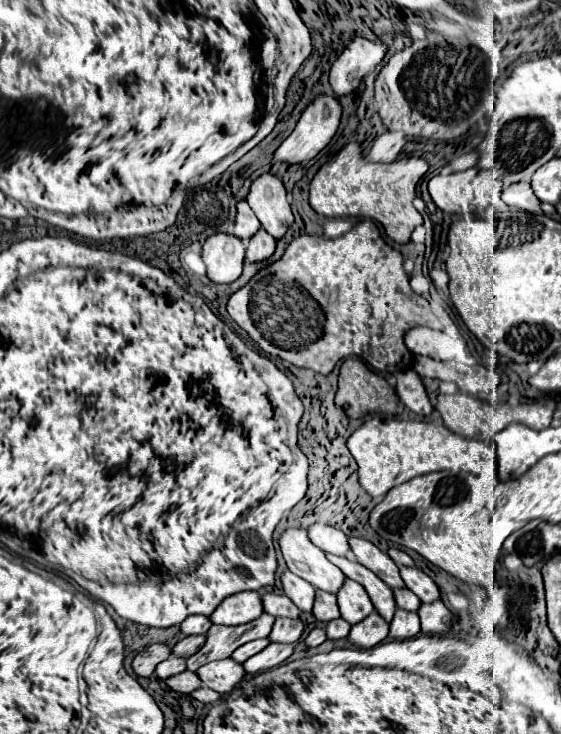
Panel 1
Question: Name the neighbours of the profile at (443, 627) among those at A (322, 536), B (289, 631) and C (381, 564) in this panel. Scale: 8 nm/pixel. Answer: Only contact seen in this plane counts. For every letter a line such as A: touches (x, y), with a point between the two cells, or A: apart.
A: apart
B: apart
C: apart

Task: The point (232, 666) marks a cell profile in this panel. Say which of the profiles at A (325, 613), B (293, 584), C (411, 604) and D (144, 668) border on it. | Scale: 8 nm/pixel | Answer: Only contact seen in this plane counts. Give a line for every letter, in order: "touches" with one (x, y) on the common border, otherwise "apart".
A: apart
B: apart
C: apart
D: apart

